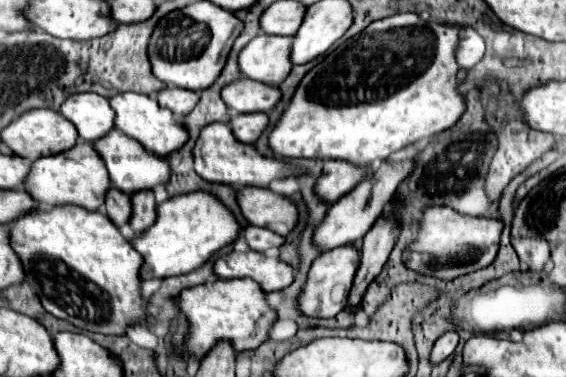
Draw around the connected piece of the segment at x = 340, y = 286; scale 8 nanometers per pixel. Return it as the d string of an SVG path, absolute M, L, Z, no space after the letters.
M344 245L344 247L332 249L332 251L320 253L312 261L306 283L304 283L304 287L300 289L300 293L296 297L294 305L296 305L298 313L304 315L304 317L312 317L312 319L336 317L344 309L344 303L348 299L348 291L352 287L352 279L354 279L358 261L360 261L360 253L352 245Z

